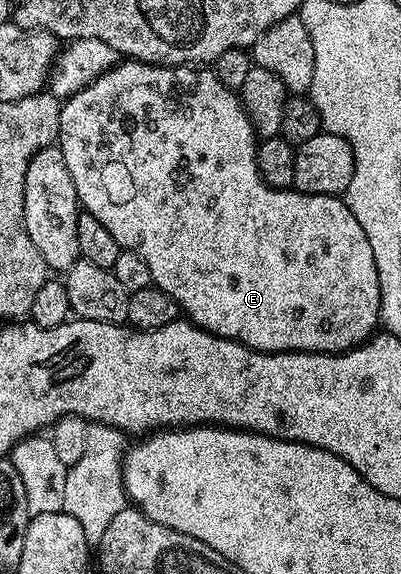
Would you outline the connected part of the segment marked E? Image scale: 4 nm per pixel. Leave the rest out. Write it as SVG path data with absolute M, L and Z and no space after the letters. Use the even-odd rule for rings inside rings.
M120 61L114 67L109 68L104 75L97 77L89 85L85 85L85 89L81 89L77 93L73 93L68 99L62 100L57 146L60 153L65 157L65 169L69 169L69 177L73 177L73 185L77 189L80 208L86 214L97 217L97 221L101 221L101 225L105 225L105 229L109 229L113 241L117 241L117 245L122 250L132 251L137 253L137 257L142 257L145 265L149 265L152 284L160 287L165 293L169 293L169 297L173 297L173 301L177 301L180 312L201 329L219 335L223 339L232 339L238 343L243 343L247 347L252 347L255 351L312 351L322 355L338 355L341 351L351 351L355 347L360 347L362 343L366 343L372 335L376 334L377 328L380 326L381 285L377 285L377 264L373 262L373 248L370 247L369 240L365 238L365 229L361 229L357 217L353 217L353 213L349 213L346 202L338 195L307 195L304 191L294 189L282 191L276 187L270 187L265 182L259 170L253 166L253 152L257 146L255 130L247 114L243 112L242 105L239 104L238 94L234 90L226 88L215 76L214 70L196 69L191 65L165 67L154 63Z

